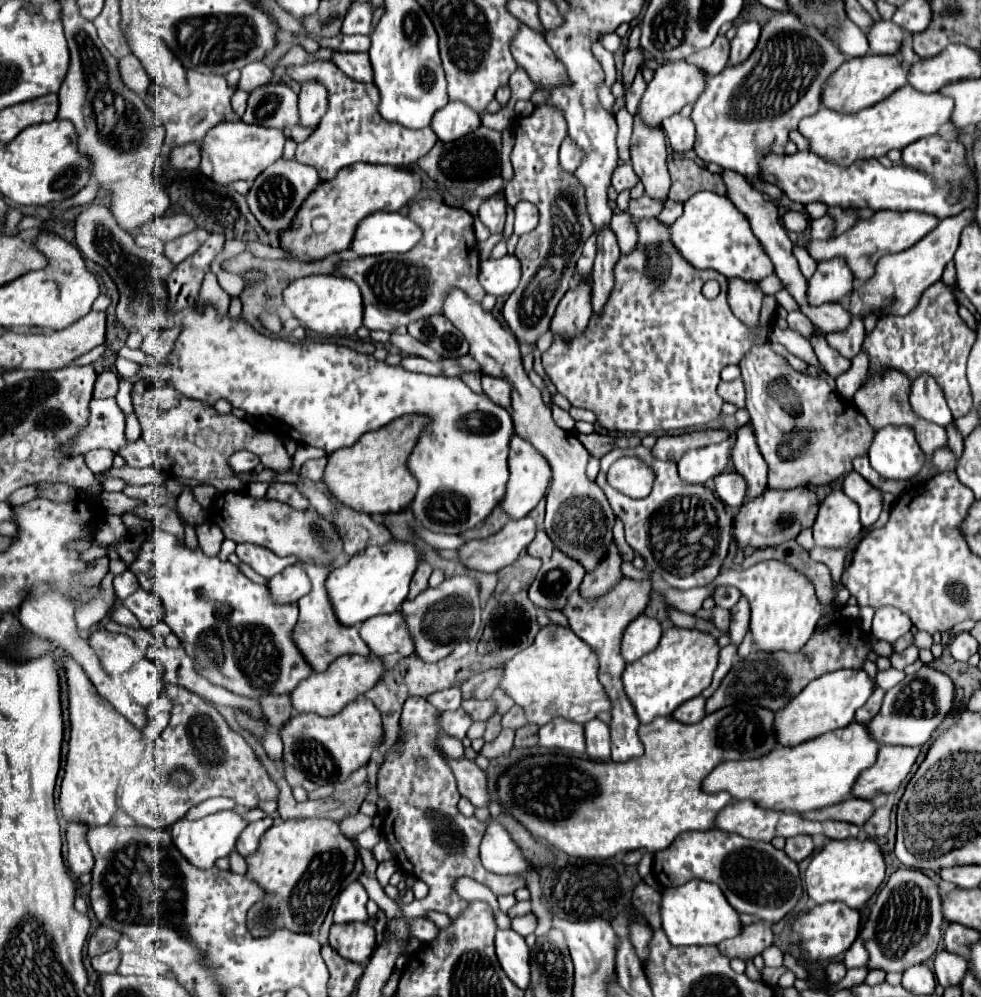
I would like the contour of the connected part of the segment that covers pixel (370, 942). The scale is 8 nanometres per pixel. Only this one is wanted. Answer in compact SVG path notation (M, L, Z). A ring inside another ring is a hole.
M333 924L329 944L347 960L365 964L377 946L375 930L369 924Z

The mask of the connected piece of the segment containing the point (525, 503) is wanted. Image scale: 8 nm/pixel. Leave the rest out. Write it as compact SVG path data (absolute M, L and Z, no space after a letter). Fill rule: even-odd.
M519 436L511 440L509 452L509 472L507 494L501 502L503 512L513 518L525 518L545 496L549 486L549 464L537 456L537 450L531 444L525 444Z

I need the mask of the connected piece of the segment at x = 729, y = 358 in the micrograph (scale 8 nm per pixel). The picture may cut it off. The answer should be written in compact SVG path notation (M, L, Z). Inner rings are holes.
M643 218L637 224L637 230L639 230L639 244L637 244L635 252L631 252L629 256L621 256L621 260L617 262L617 288L613 288L613 296L609 296L609 304L605 306L605 316L601 316L601 320L591 318L587 332L583 332L581 336L575 336L569 344L561 344L561 340L553 340L551 348L543 354L543 368L545 368L547 376L551 378L551 382L555 384L557 392L563 394L571 402L571 406L587 408L587 410L595 412L599 426L611 436L619 437L631 434L646 436L655 434L655 432L669 432L669 430L683 430L683 428L703 428L709 422L717 420L721 414L723 398L717 394L717 384L721 382L719 372L729 364L739 364L743 354L753 346L753 334L745 328L745 324L741 324L741 320L737 320L733 316L733 312L727 304L725 276L721 276L719 272L713 272L713 270L701 272L701 270L693 268L691 264L685 264L685 260L681 260L681 254L675 252L673 244L669 244L665 226L661 222L657 222L655 218ZM711 278L715 278L721 284L721 294L715 300L707 300L701 294L703 284Z

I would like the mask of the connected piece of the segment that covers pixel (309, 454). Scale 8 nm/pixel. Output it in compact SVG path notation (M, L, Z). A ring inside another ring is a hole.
M299 444L295 456L292 457L293 468L291 469L291 473L297 476L305 460L319 458L319 456L323 456L323 454L325 454L325 452L319 450L319 448L313 448L313 446L307 446L307 444Z

